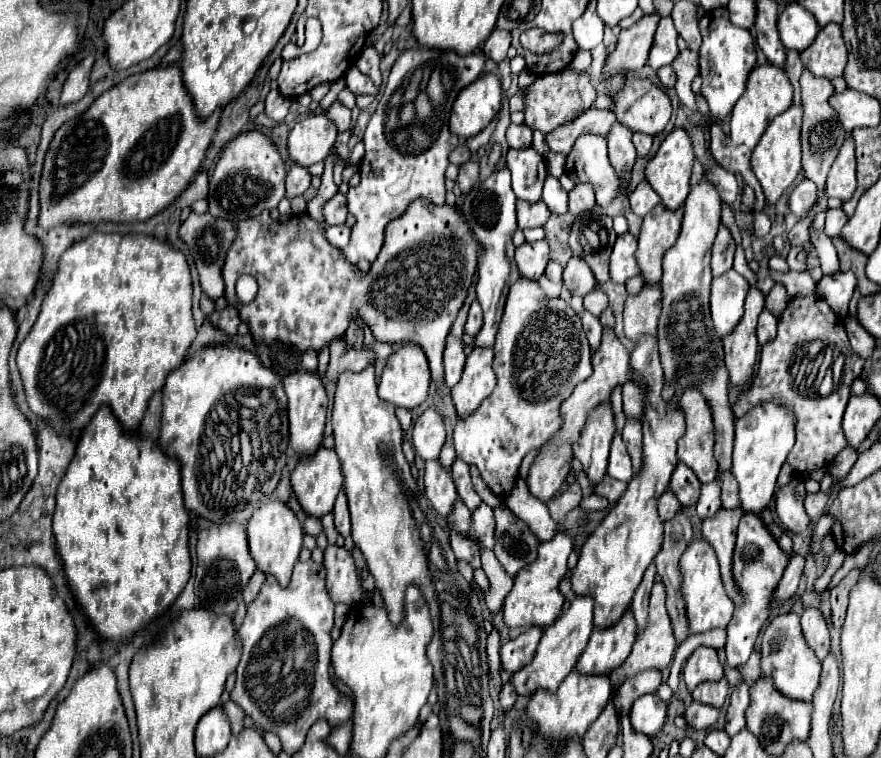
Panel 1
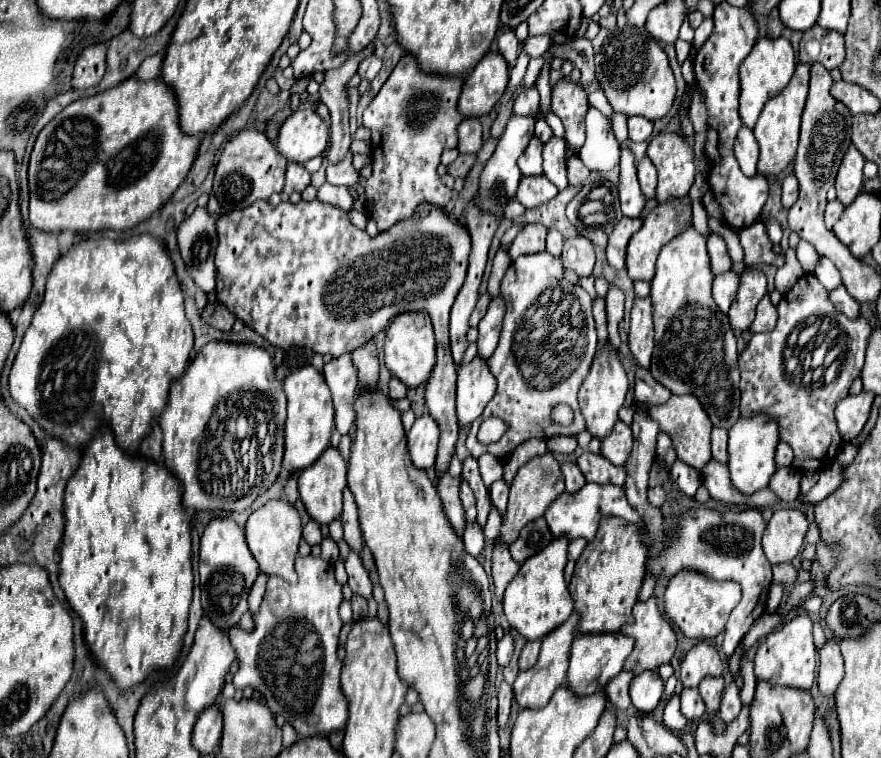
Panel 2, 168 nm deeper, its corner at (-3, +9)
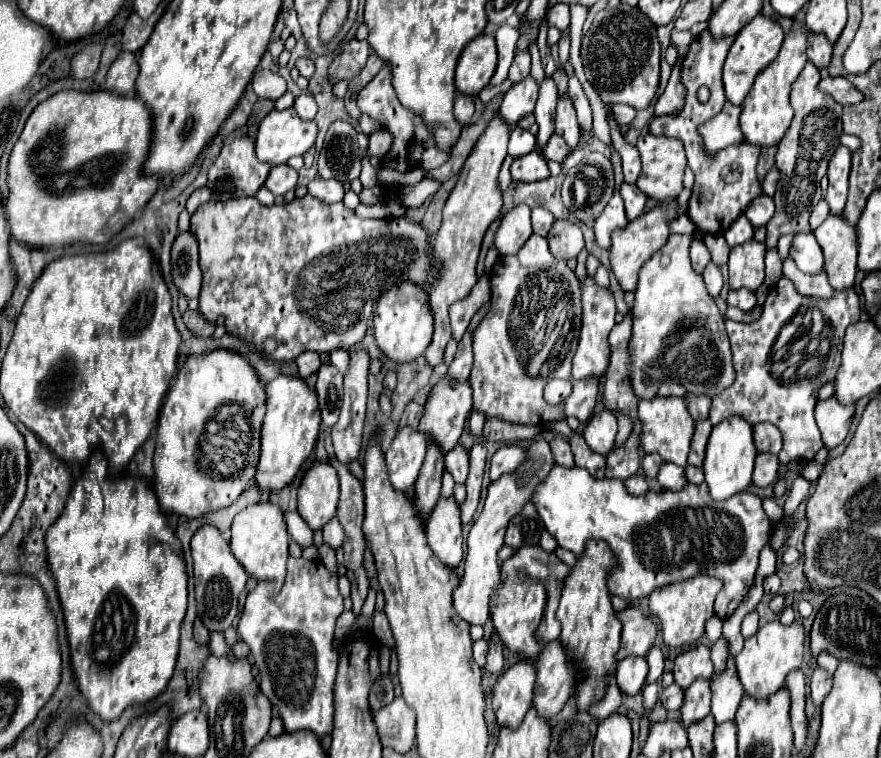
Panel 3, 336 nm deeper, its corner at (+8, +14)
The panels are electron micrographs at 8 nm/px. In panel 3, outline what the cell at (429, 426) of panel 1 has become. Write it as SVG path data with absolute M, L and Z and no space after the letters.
M404 426L386 450L386 466L396 490L408 492L420 472L426 452L426 434L416 428Z

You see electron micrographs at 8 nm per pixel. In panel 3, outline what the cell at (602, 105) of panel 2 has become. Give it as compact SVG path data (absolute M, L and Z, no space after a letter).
M612 111L608 118L610 125L610 137L614 148L620 152L622 156L622 170L624 170L624 182L628 184L636 184L636 178L640 176L640 154L634 146L626 144L622 134L620 134L619 127L615 121Z

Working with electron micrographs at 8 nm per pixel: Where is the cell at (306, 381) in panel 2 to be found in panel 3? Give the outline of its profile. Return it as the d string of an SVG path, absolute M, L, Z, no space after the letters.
M282 374L266 384L266 416L262 424L262 448L256 480L260 488L282 490L292 482L302 464L310 458L320 432L320 406L316 390L300 376Z

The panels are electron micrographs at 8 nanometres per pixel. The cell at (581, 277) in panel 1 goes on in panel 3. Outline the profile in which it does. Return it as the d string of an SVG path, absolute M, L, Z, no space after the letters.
M556 220L550 234L548 234L548 242L550 242L550 252L554 258L560 260L570 260L576 258L582 248L584 248L584 238L582 238L582 230L566 220Z

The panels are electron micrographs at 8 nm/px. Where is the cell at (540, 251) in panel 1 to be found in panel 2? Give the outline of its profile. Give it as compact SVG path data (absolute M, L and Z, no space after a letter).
M527 223L515 241L509 247L509 257L517 259L519 255L529 255L529 253L539 253L545 251L545 237L547 237L547 227L541 223Z

